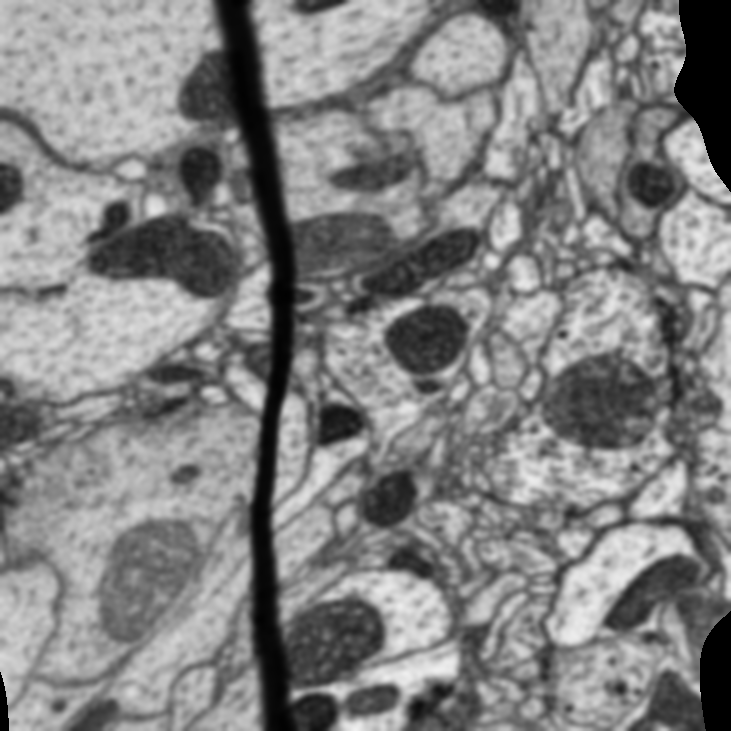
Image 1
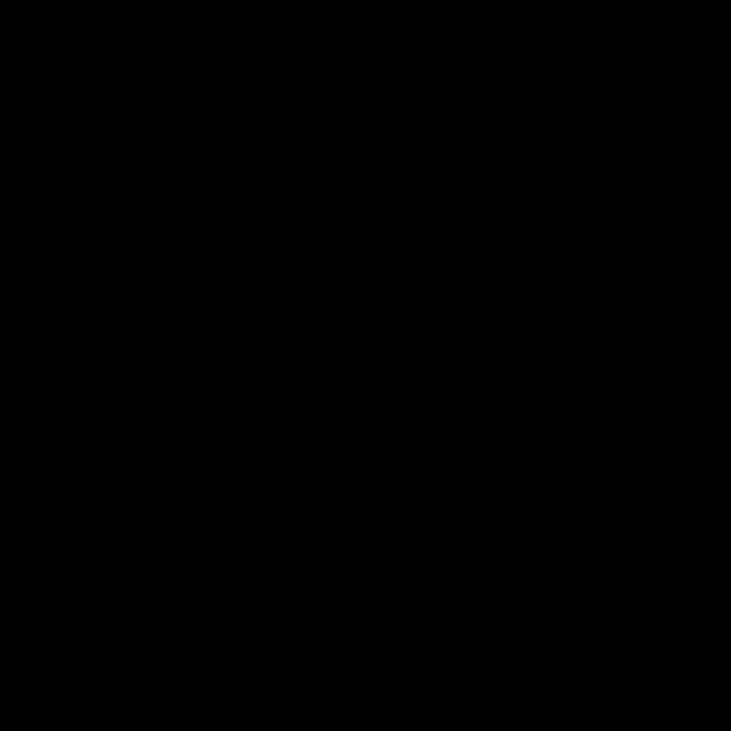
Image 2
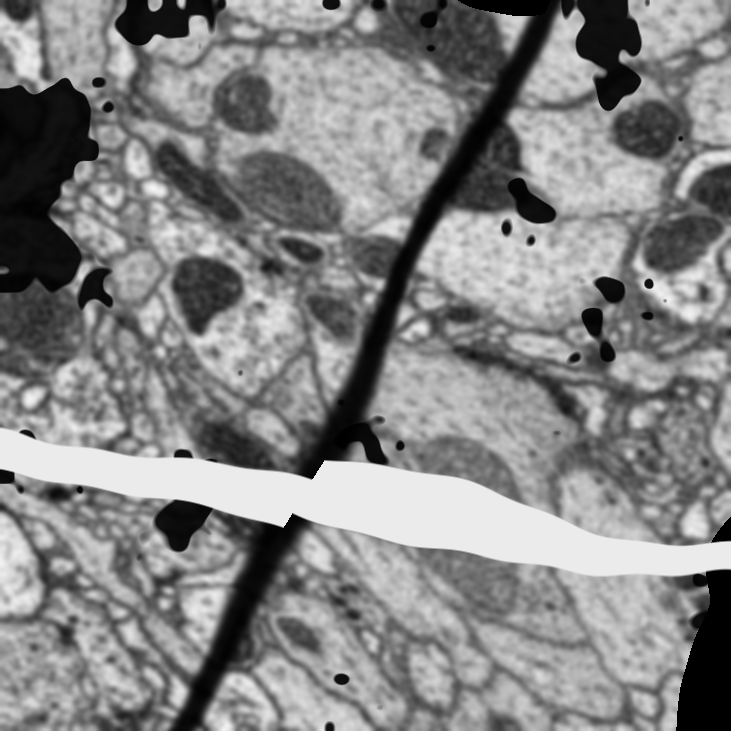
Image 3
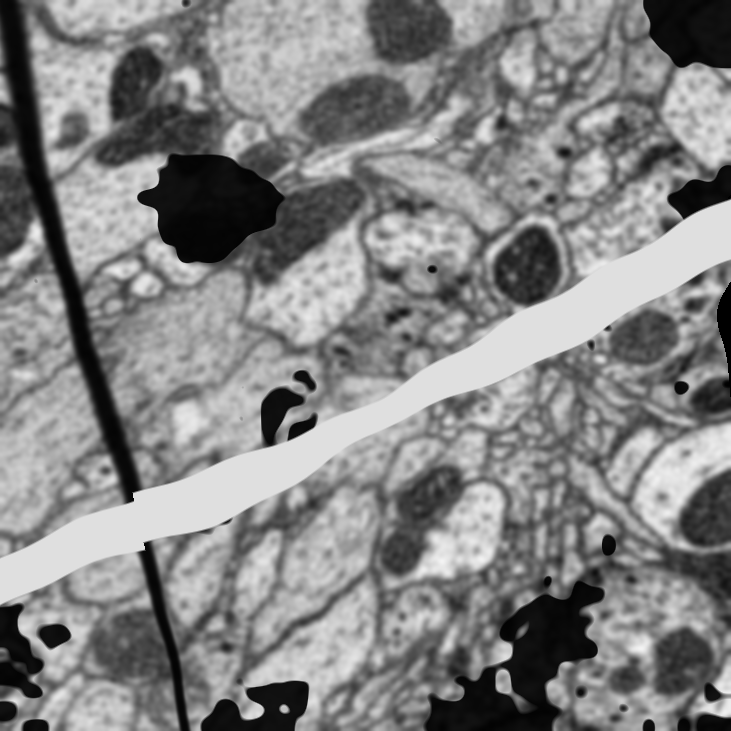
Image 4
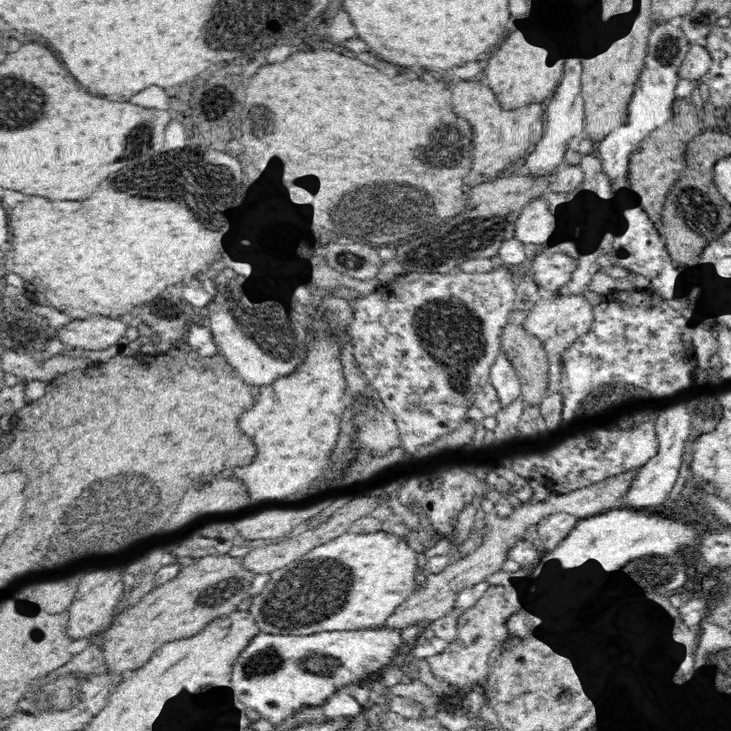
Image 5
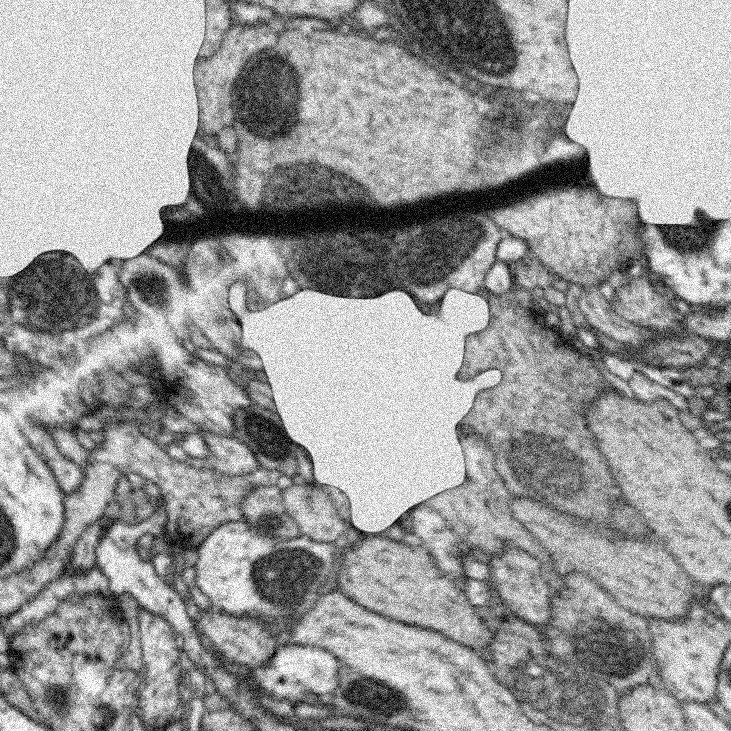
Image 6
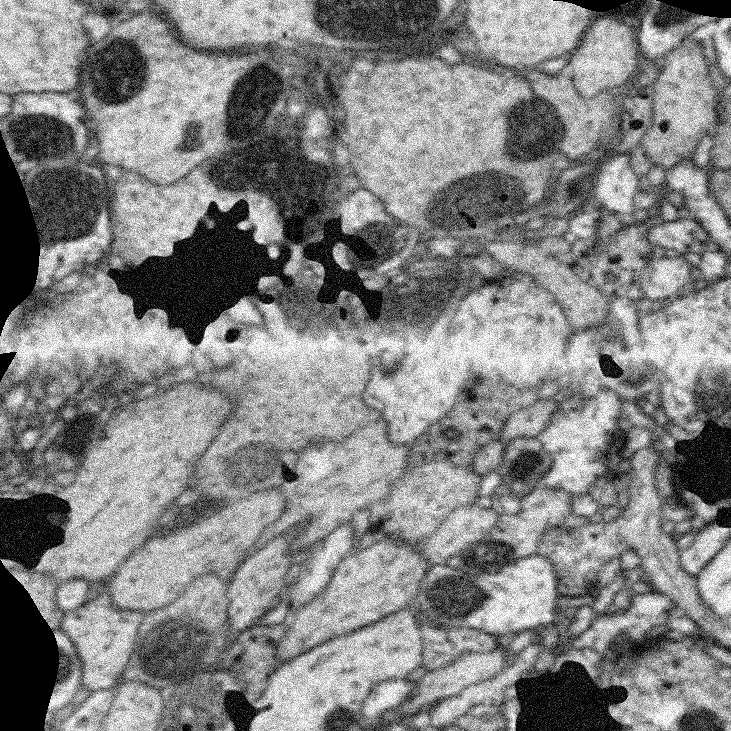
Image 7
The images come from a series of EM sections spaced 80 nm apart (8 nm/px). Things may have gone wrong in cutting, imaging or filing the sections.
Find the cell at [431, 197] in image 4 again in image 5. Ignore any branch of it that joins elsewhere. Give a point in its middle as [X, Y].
[529, 356]

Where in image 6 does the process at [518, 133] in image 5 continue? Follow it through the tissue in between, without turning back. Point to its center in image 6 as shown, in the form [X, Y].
[206, 89]

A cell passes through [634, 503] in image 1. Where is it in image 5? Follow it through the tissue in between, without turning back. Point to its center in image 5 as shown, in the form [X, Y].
[648, 490]

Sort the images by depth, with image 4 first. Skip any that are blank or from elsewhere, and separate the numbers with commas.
4, 7, 6, 3, 5, 1

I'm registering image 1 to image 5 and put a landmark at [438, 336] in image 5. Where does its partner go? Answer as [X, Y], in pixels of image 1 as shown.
[413, 347]

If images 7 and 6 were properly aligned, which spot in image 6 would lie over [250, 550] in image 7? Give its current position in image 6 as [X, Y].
[533, 545]

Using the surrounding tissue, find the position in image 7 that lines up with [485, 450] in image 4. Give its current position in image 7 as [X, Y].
[547, 528]

